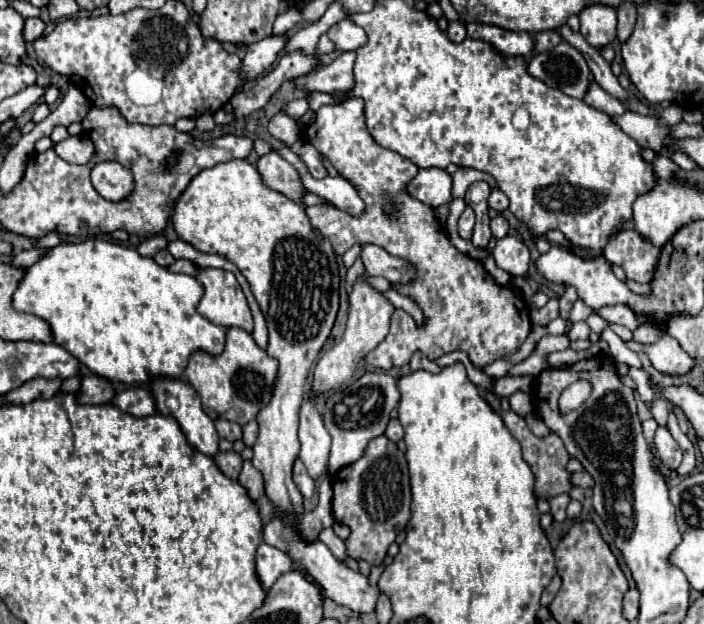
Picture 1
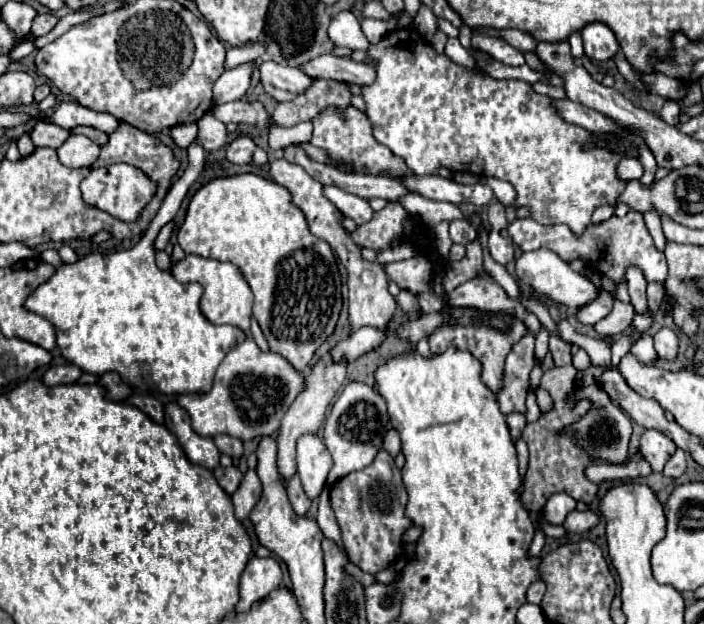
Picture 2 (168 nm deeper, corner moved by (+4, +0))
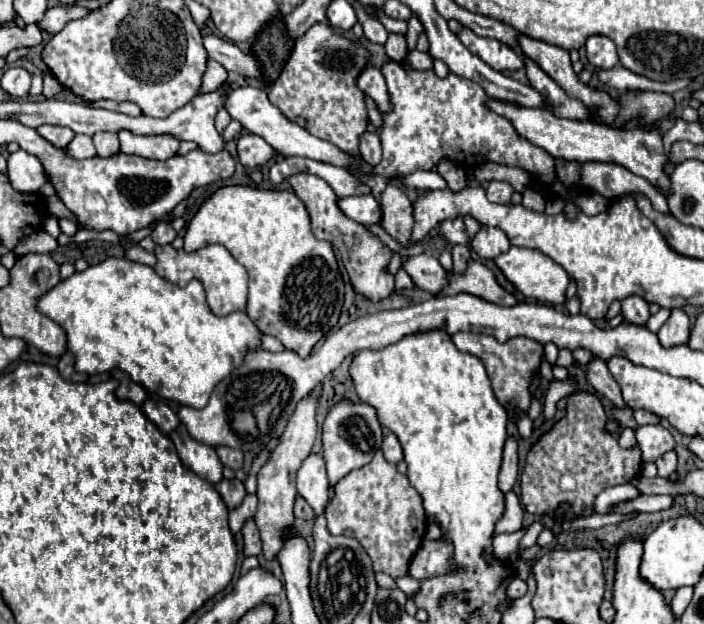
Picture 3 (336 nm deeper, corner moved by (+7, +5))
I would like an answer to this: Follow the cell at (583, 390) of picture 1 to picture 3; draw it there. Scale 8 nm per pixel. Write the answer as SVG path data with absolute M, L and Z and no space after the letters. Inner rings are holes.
M576 392L566 398L566 414L560 418L546 434L542 434L530 448L526 466L520 482L520 498L524 508L530 514L542 516L550 514L560 502L572 504L572 514L592 514L594 498L618 484L630 482L640 470L640 450L624 450L618 446L618 440L610 434L604 434L600 426L606 422L606 410L598 396ZM570 474L576 480L574 490L562 490L560 478Z

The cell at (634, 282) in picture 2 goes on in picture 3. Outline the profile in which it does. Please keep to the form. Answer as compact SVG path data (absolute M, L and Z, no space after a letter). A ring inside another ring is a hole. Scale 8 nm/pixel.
M636 294L624 298L624 302L622 302L622 316L624 316L624 320L628 324L642 326L648 320L648 316L650 316L648 302L642 296L636 296Z

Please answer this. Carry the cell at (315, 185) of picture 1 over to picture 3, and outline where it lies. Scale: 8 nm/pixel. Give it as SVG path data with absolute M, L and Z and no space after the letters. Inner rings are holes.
M364 194L364 196L348 196L348 198L340 198L338 200L340 210L360 222L360 224L376 224L380 222L382 214L380 214L380 206L376 204L376 198L372 194Z

